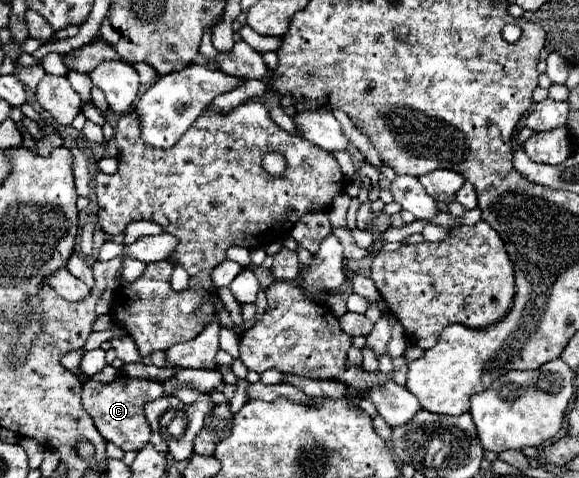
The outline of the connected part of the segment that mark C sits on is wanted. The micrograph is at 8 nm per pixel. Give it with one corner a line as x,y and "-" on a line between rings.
126,375
114,379
108,385
100,385
98,381
88,379
82,389
82,405
92,417
100,435
124,451
140,451
148,443
152,429
144,417
144,403
154,401
158,397
162,397
162,383
132,379

